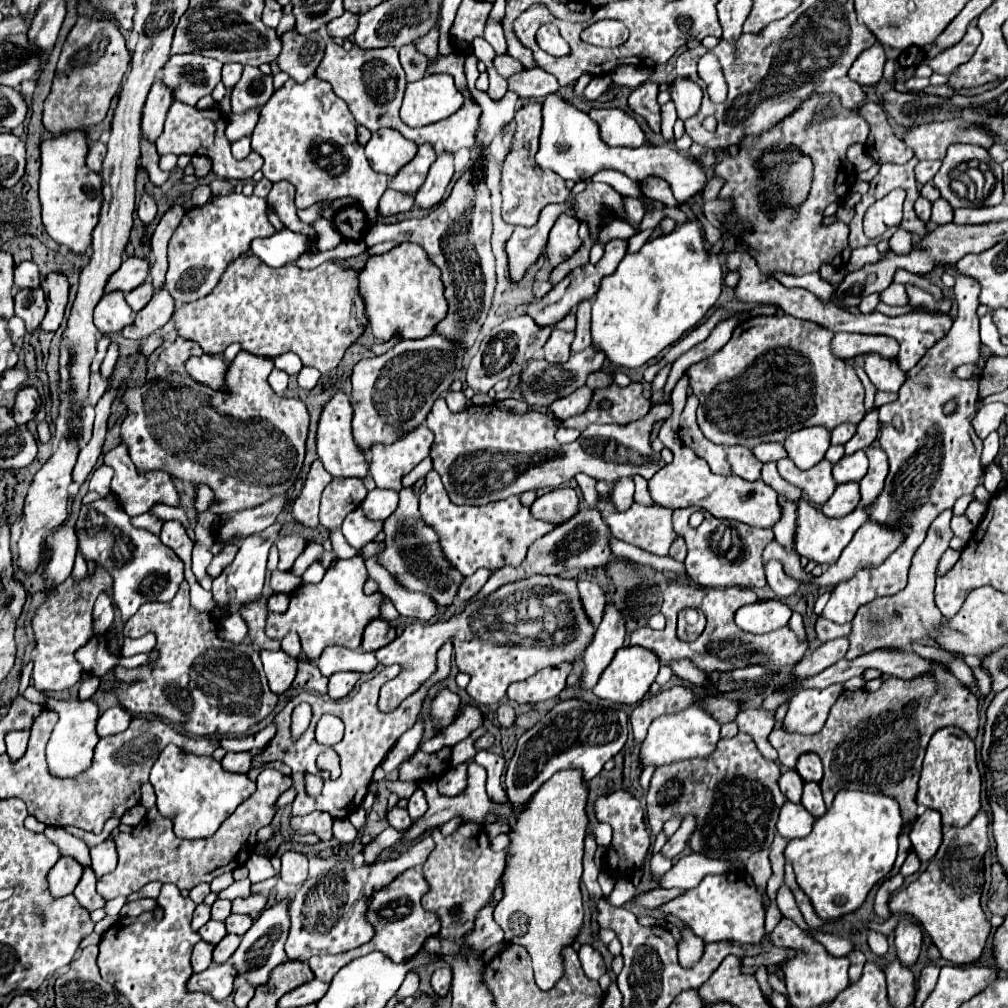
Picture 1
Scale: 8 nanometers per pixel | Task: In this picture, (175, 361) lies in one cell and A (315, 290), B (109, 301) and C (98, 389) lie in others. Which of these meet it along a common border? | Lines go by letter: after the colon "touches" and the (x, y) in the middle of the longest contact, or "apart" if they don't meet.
A: touches (194, 341)
B: apart
C: apart

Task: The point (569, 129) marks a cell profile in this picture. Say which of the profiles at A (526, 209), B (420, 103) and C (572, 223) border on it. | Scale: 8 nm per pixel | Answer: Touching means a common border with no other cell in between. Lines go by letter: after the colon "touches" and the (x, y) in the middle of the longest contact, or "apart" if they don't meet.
A: touches (538, 148)
B: apart
C: apart

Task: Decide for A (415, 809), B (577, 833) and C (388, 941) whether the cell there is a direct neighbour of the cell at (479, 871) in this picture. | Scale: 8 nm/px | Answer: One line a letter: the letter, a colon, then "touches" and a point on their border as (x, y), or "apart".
A: apart
B: touches (504, 866)
C: touches (421, 903)

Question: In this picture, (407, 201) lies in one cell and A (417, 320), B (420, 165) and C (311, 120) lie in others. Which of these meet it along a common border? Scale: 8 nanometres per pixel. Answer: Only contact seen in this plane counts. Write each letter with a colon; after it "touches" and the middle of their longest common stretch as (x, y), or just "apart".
A: apart
B: touches (400, 191)
C: touches (379, 199)

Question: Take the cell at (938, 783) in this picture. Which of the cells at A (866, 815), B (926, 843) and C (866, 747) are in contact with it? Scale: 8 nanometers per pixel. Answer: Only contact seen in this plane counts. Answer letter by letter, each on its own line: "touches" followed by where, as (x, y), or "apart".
A: apart
B: touches (939, 814)
C: touches (925, 751)

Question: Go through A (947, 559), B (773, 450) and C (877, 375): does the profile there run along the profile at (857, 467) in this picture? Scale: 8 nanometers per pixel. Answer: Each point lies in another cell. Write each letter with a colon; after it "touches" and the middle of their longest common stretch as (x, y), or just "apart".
A: apart
B: apart
C: apart

